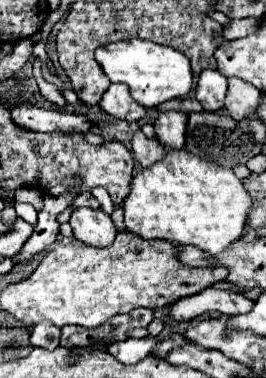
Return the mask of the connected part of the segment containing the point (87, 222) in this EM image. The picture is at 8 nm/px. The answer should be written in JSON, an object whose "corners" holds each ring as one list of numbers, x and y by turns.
{"corners":[[77,207,71,215,71,227,75,239,83,241,91,247,107,247,113,243,117,235,117,227,103,209,91,209,91,207]]}

